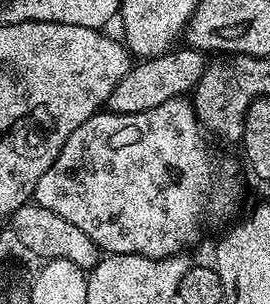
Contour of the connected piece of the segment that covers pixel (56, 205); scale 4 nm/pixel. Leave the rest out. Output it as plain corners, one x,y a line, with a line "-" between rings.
190,98
170,99
165,101
165,105
157,105
157,109
149,109
145,113
136,115
113,115
110,113
100,113
89,117
85,125
73,129
69,133
69,141
57,153
57,161
45,169
41,176
41,181
37,181
33,199
40,207
49,209
49,213
57,213
57,217
65,217
65,221
77,225
95,244
99,246
100,252
113,255
124,255
133,253
134,255
144,255
150,259
164,259
170,255
177,255
186,252
187,247
191,247
199,239
199,234
203,231
203,226
210,219
231,219
236,218
235,210
239,207
239,202
243,199
243,187
239,184
239,167
227,155
211,156
211,151
207,148
208,136
202,127
199,126
199,118
195,115
195,105

